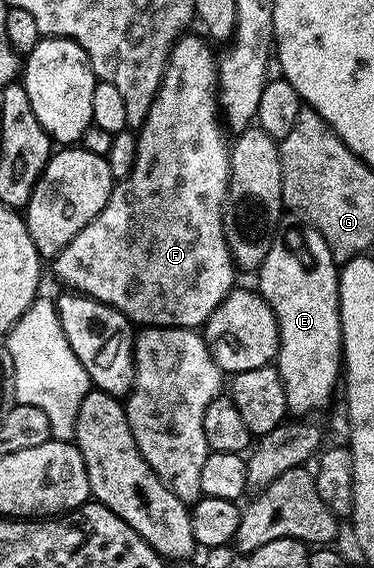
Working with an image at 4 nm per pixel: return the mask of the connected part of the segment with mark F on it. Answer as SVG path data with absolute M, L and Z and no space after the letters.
M181 35L180 39L172 45L172 53L168 55L168 67L165 68L164 76L160 80L160 89L156 91L154 102L136 137L138 154L130 174L113 187L110 198L98 214L98 218L94 218L85 228L78 230L78 234L74 234L72 241L51 261L52 268L56 271L57 278L64 283L65 289L81 292L83 296L89 296L98 302L114 306L136 326L199 329L208 321L210 314L214 314L216 307L224 301L224 297L229 292L233 291L234 285L237 283L235 280L238 269L232 262L232 254L228 251L228 239L224 233L224 212L228 198L228 179L232 173L230 170L232 154L229 141L227 139L224 141L224 128L220 125L219 106L221 107L221 105L217 100L218 56L212 53L211 46L213 47L213 45L203 35L200 35L201 37L188 35Z

